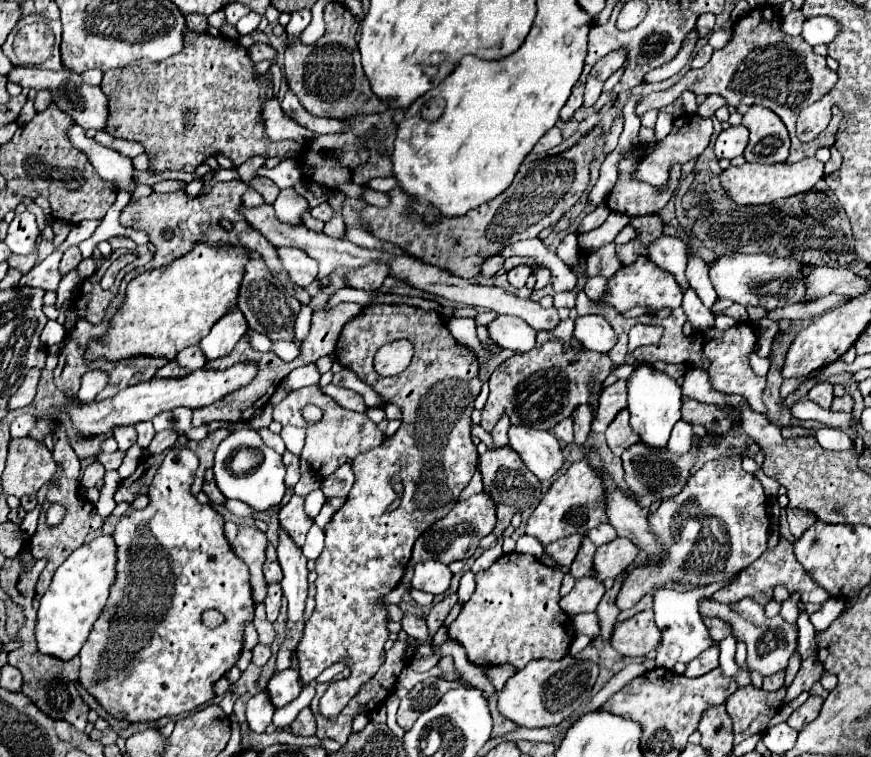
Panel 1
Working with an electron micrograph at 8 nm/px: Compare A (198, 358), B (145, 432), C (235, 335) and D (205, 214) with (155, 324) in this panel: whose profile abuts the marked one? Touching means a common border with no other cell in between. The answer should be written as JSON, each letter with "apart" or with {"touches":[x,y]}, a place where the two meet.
{"A":{"touches":[184,348]},"B":"apart","C":{"touches":[216,322]},"D":{"touches":[181,257]}}

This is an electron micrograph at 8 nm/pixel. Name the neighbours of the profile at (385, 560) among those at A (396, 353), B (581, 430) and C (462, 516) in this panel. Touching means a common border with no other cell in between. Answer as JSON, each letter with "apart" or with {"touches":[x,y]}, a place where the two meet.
{"A":{"touches":[404,368]},"B":"apart","C":{"touches":[428,528]}}

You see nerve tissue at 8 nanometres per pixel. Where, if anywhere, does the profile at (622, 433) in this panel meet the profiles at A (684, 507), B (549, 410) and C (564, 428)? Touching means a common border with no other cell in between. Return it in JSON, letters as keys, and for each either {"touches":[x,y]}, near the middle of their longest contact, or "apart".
{"A":"apart","B":"apart","C":"apart"}

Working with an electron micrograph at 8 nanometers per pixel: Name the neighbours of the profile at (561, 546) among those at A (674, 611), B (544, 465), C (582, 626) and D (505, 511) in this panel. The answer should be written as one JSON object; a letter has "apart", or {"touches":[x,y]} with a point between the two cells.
{"A":"apart","B":"apart","C":"apart","D":"apart"}

